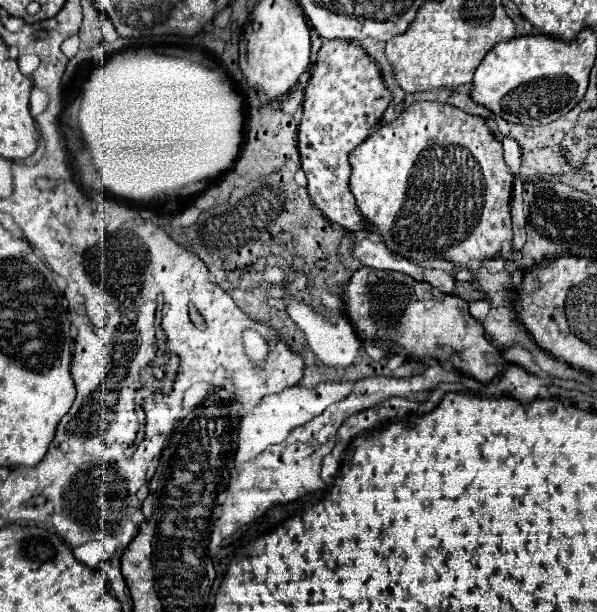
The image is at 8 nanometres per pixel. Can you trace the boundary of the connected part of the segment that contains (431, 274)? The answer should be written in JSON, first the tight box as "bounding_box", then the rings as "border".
{"bounding_box":[423,268,455,294],"border":[[[423,268],[423,282],[429,282],[435,288],[439,288],[441,292],[449,292],[449,294],[451,294],[451,290],[455,286],[455,280],[451,278],[449,272],[433,270],[433,268]]]}

